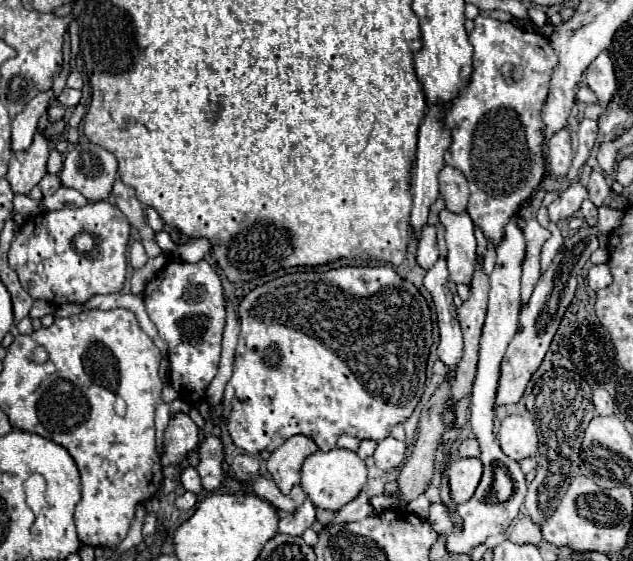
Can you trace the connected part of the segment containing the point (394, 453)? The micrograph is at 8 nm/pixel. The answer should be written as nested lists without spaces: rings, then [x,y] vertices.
[[[389,436],[377,444],[373,458],[381,470],[391,470],[391,468],[399,468],[403,464],[405,452],[407,452],[405,442],[399,442],[399,440]]]

